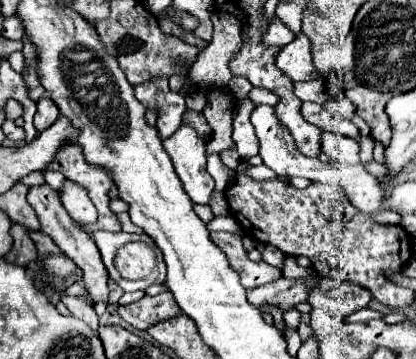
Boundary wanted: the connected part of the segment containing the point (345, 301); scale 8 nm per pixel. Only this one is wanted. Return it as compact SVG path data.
M341 283L339 287L321 293L315 291L307 297L307 303L313 309L325 309L333 317L341 321L341 315L351 315L363 307L367 307L367 289L359 289L359 285Z

